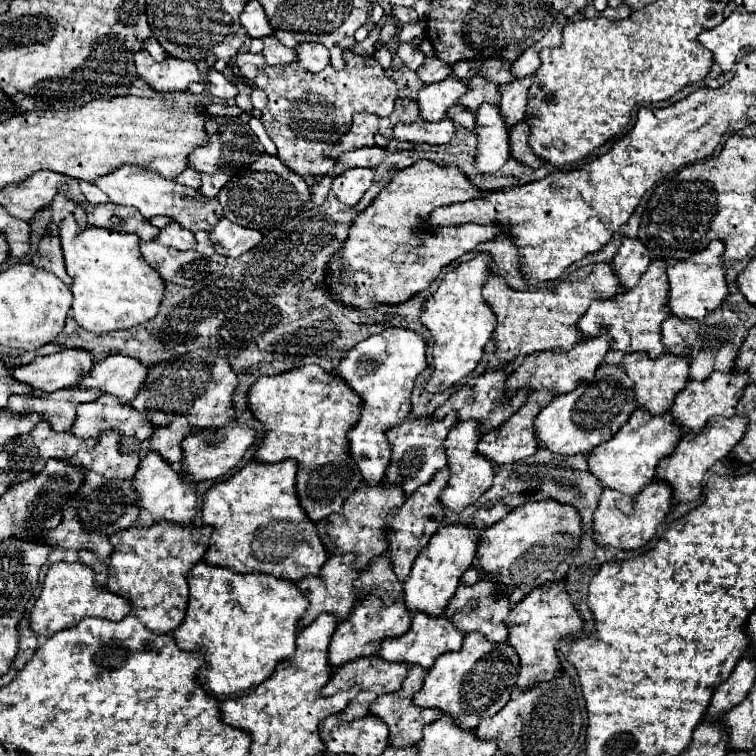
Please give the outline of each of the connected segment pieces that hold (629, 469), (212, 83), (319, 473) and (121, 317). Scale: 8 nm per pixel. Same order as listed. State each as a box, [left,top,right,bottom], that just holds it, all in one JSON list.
[[589,408,681,494],[207,70,237,100],[249,364,363,522],[59,216,165,332]]

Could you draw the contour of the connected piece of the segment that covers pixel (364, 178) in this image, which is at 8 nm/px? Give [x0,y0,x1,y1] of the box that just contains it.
[333,168,373,206]

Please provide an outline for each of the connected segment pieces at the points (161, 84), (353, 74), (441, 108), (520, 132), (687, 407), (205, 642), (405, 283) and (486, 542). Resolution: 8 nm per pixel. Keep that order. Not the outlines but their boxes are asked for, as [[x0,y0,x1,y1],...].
[[135,50,205,92],[235,52,397,178],[417,76,469,122],[511,122,543,168],[671,370,749,432],[173,560,307,700],[327,158,503,308],[473,500,581,606]]

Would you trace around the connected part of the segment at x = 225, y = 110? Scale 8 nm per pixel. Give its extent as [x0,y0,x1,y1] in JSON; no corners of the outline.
[206,104,241,116]

